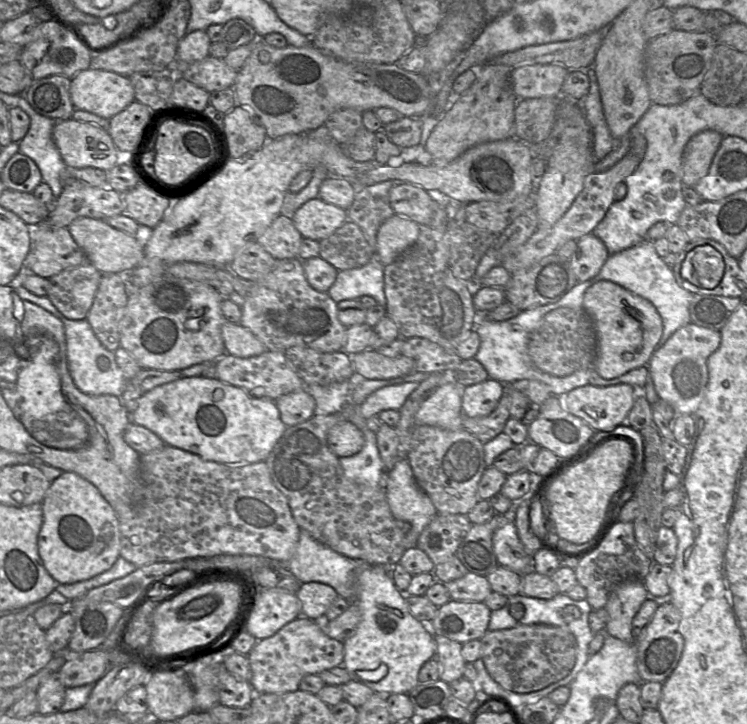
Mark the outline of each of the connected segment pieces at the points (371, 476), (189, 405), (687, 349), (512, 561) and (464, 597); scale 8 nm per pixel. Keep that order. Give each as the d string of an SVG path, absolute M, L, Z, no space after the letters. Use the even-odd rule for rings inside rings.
M365 418L350 422L362 431L365 444L356 455L339 458L344 474L356 483L383 488L384 463L377 447L376 433L367 427Z
M203 376L180 378L145 392L131 413L131 421L155 433L165 445L229 466L265 461L287 428L274 400L255 397L240 387Z
M689 323L677 329L661 347L657 348L647 367L659 398L673 407L677 414L693 415L704 398L707 383L707 359L720 345L717 330Z
M507 521L494 532L492 545L500 566L520 575L534 571L533 556L525 551L513 521Z
M468 572L462 578L444 583L450 598L458 601L484 602L492 592L486 576Z

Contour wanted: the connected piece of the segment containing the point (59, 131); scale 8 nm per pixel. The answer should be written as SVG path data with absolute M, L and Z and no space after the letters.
M69 118L56 120L52 131L53 141L69 168L94 167L104 171L110 170L123 158L106 129L95 124Z

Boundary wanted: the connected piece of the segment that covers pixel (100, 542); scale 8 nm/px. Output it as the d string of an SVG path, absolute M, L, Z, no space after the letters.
M63 472L50 482L41 502L43 522L38 535L38 553L42 564L58 584L90 579L108 570L120 556L119 519L111 505L89 481L74 472Z

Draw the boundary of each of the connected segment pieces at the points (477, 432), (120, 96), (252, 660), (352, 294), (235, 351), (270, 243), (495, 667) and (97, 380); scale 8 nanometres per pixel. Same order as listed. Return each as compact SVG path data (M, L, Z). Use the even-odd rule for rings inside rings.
M504 385L504 393L494 411L485 417L471 418L462 412L462 426L483 444L503 432L510 418L510 385Z
M92 67L71 78L70 97L75 109L106 119L135 100L134 88L128 76Z
M301 616L273 636L258 640L247 657L252 671L249 683L255 694L294 692L299 690L305 675L319 675L324 670L342 666L344 642L328 637L322 631L320 622Z
M373 257L362 267L340 270L327 293L336 303L343 300L359 299L362 296L371 296L377 304L386 308L384 265L376 257Z
M224 322L221 334L226 353L249 358L262 354L267 350L265 345L248 329L240 324Z
M280 214L257 239L257 242L276 260L298 258L303 236L291 217Z
M546 624L519 625L510 629L496 631L487 630L480 639L482 657L489 675L505 690L527 694L542 690L569 675L577 656L575 636L566 629Z
M18 282L12 285L20 298L45 309L63 323L68 369L77 388L83 393L92 396L113 395L121 397L128 381L125 379L123 372L116 363L114 352L106 349L102 345L94 334L87 319L68 319L54 307L47 296L37 296Z

